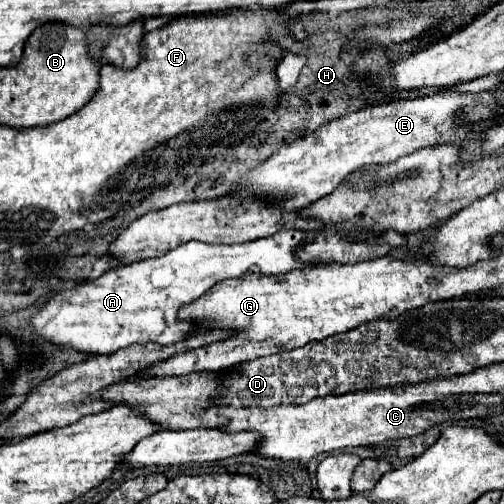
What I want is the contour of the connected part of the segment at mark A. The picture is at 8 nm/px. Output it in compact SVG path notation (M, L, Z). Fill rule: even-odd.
M279 230L273 236L267 238L257 238L251 242L243 244L205 244L205 242L185 242L173 250L169 250L165 256L159 258L149 258L141 262L133 262L127 266L119 266L115 270L105 272L97 280L87 280L71 290L57 292L49 304L45 304L43 310L39 310L33 318L33 330L43 338L59 346L69 346L79 352L87 354L113 354L121 348L127 348L131 344L147 344L147 342L157 342L157 344L175 344L181 342L183 338L189 338L197 334L197 326L189 320L179 320L177 312L197 300L205 290L215 286L221 280L227 278L241 278L247 272L261 270L263 274L283 274L295 268L303 268L303 260L295 256L295 250L303 242L313 242L317 234L315 232L303 232L303 230Z

